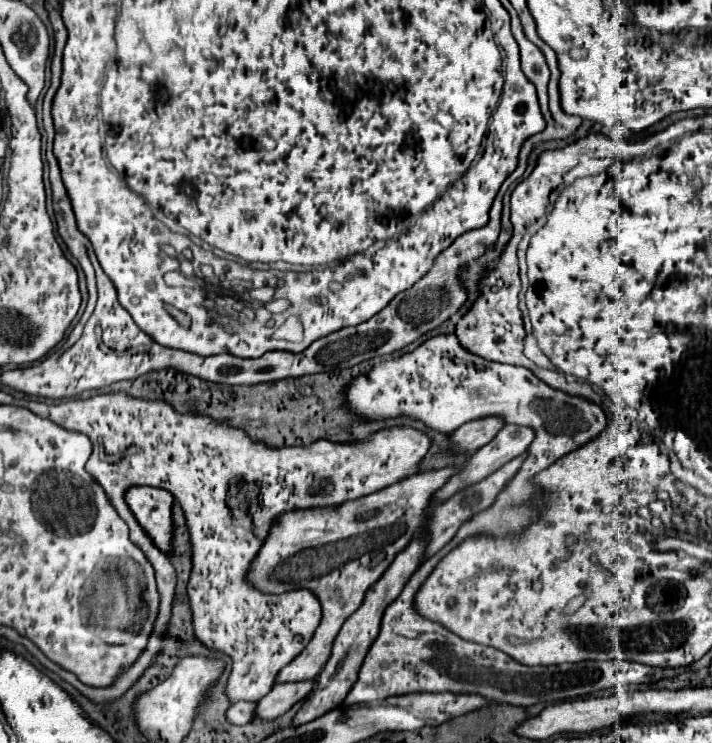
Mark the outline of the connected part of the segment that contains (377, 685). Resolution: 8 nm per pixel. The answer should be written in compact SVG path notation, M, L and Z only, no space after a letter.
M430 556L424 564L418 566L418 570L406 582L402 594L386 608L380 634L370 646L360 666L358 680L354 682L342 706L386 700L390 696L410 692L476 694L498 704L532 706L538 702L570 700L604 688L614 688L614 660L586 660L566 666L524 666L500 650L468 642L442 624L420 618L414 610L414 596L426 576L434 570L432 560L434 558Z

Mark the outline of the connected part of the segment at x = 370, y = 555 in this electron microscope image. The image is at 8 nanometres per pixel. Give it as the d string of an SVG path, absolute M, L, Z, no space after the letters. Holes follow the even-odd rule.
M442 468L416 474L358 500L342 502L338 506L288 510L274 520L270 534L250 564L250 570L246 572L246 582L264 594L284 594L306 588L318 596L322 606L322 620L312 640L302 650L302 654L294 658L294 662L286 664L278 672L278 682L274 684L312 680L318 676L330 658L334 638L340 632L344 620L354 614L354 610L358 610L366 590L384 574L386 566L390 566L394 556L404 546L408 546L416 530L422 526L426 520L424 510L428 510L432 492L438 490L456 472L458 470ZM264 560L280 562L270 568L270 562L266 564Z

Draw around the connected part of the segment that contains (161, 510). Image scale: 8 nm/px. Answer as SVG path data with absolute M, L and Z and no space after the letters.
M132 486L124 494L128 508L150 536L154 546L162 552L172 548L172 504L174 498L170 492L150 486Z

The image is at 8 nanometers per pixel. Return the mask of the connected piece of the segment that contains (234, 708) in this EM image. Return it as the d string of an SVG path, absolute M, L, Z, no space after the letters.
M234 702L226 710L226 720L230 724L250 724L254 720L256 702Z

